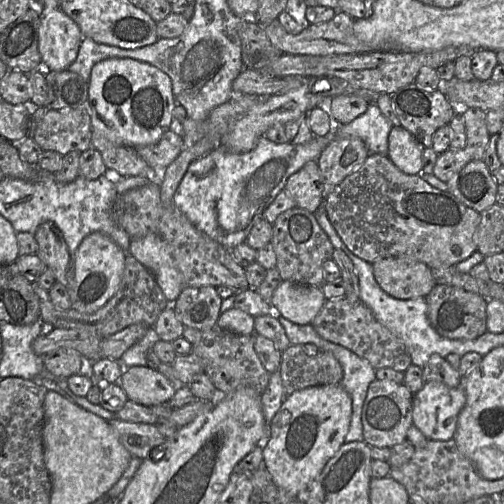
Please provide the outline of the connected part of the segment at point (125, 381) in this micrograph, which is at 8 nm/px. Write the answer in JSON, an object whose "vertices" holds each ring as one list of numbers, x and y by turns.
{"vertices":[[148,366,124,368,118,385,125,391,128,400,148,407,169,402,176,391,171,381]]}

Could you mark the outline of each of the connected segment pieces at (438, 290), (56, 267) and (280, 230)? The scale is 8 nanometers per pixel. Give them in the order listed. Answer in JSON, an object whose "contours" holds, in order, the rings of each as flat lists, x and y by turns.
{"contours":[[[436,284,426,296,427,315,431,326,443,337,457,340,472,340,487,331,487,300,461,288]],[[44,222,38,227,35,239,38,244,36,254,53,272,56,282,68,286,70,253,61,230,53,222]],[[296,206,280,214,271,224,273,227,271,243,276,254,276,268,282,280,321,287,325,283,323,262,331,258,335,247,320,227,314,213]]]}

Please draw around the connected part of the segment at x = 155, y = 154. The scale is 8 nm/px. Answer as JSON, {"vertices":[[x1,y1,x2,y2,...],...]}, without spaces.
{"vertices":[[168,130,155,144,138,146,133,149,150,167,163,172,178,157,183,148,183,137]]}

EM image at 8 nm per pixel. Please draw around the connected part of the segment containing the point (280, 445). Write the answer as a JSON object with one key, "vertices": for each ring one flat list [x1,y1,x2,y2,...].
{"vertices":[[341,384,312,386,284,400,268,424,263,464,274,483,296,499,303,499,312,481,345,443,352,417,352,401]]}

